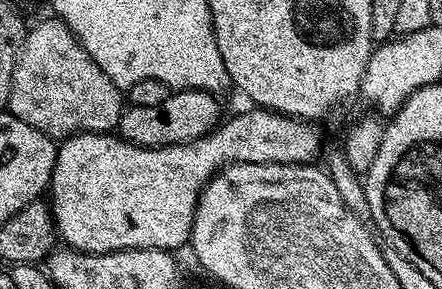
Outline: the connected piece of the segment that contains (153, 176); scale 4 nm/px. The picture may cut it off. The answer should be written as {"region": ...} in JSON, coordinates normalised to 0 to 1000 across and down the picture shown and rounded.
{"region":[[[563,377],[529,398],[520,415],[495,422],[482,453],[457,467],[450,481],[437,481],[430,495],[400,495],[387,509],[319,509],[305,495],[292,495],[258,460],[238,453],[179,453],[174,467],[156,471],[129,498],[127,571],[118,585],[113,644],[109,651],[109,713],[122,747],[122,782],[131,824],[152,858],[172,869],[206,869],[208,875],[244,875],[247,869],[278,869],[281,862],[326,862],[348,855],[357,869],[400,872],[400,855],[419,858],[430,834],[430,796],[439,775],[439,740],[448,685],[455,682],[475,609],[500,592],[520,564],[699,564],[708,567],[729,509],[729,467],[717,453],[708,422],[670,412],[661,398],[636,398],[631,384],[604,384],[600,377]]]}

